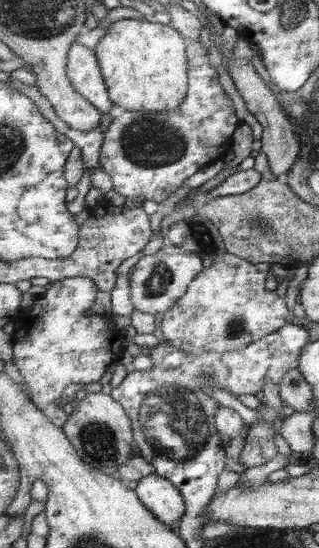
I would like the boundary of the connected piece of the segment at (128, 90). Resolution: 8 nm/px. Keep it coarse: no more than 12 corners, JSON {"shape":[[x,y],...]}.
{"shape":[[121,19],[94,47],[114,104],[176,109],[188,40]]}

